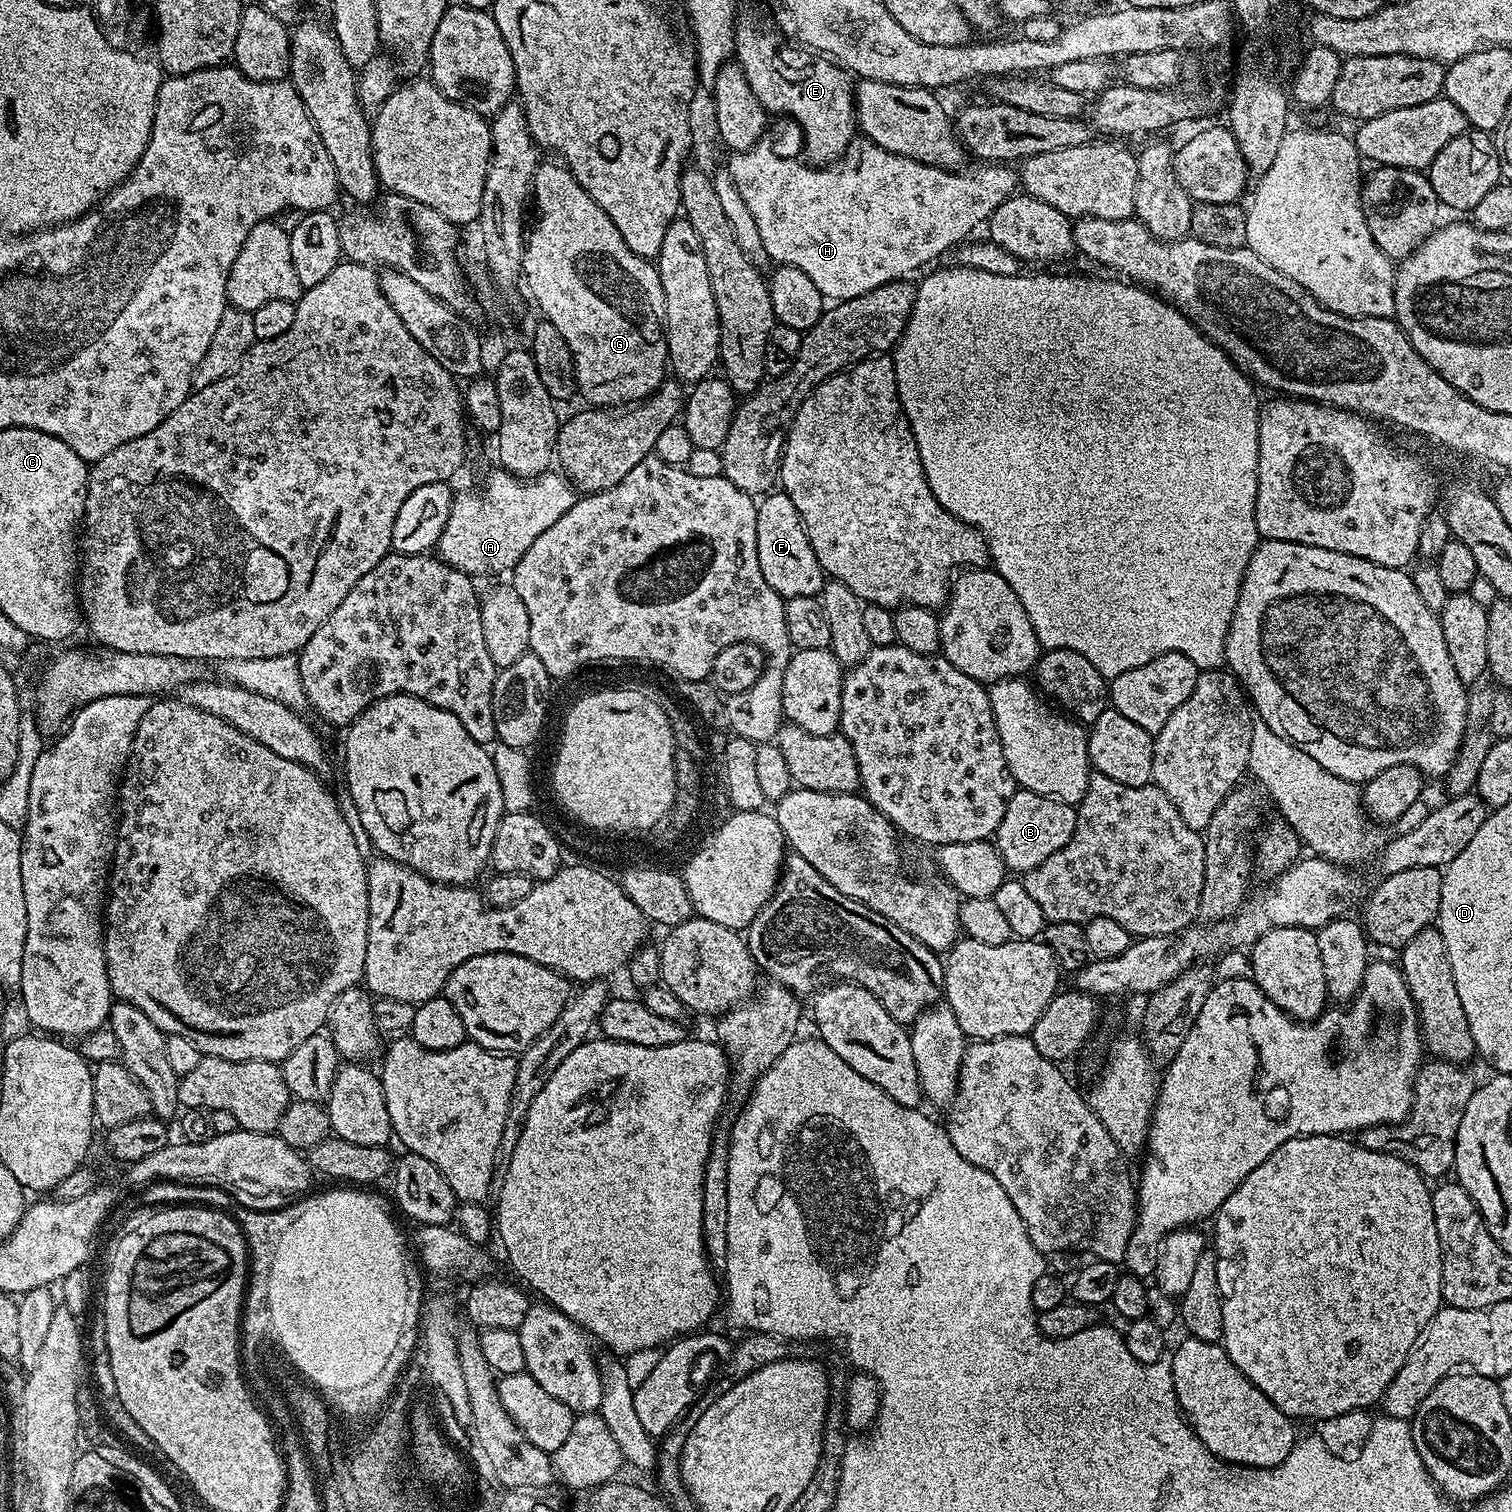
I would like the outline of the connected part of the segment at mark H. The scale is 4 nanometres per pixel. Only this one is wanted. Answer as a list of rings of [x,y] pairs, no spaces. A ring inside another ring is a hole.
[[[780,118],[754,146],[729,155],[732,157],[726,161],[726,167],[754,214],[770,260],[802,270],[832,302],[858,298],[892,280],[911,277],[911,272],[919,268],[927,269],[927,264],[947,248],[952,250],[965,243],[979,224],[981,227],[992,217],[995,208],[1018,192],[1017,169],[1004,162],[980,166],[971,176],[968,170],[936,168],[887,152],[867,138],[857,139],[834,166],[813,166],[801,159],[801,152],[800,127],[791,119]]]

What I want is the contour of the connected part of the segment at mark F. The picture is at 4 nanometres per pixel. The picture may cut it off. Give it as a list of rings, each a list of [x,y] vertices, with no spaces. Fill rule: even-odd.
[[[782,490],[769,491],[757,503],[756,533],[758,566],[762,566],[762,578],[766,578],[766,586],[770,586],[770,590],[777,592],[784,600],[819,597],[826,583],[826,574],[810,546],[810,538],[794,502],[790,502]]]

